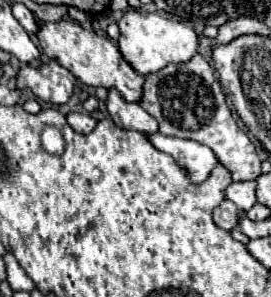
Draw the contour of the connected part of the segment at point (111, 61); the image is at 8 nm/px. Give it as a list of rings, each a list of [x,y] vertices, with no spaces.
[[[61,19],[55,23],[41,23],[41,29],[37,33],[39,47],[43,53],[57,61],[61,67],[65,67],[77,81],[89,87],[105,87],[105,89],[117,89],[119,95],[127,103],[139,103],[143,99],[143,83],[145,77],[139,75],[119,53],[119,47],[109,37],[101,37],[95,31],[83,29],[73,19]]]

